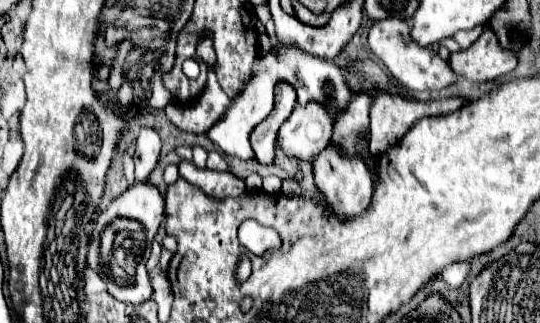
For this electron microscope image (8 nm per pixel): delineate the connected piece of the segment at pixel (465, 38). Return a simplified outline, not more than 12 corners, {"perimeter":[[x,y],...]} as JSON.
{"perimeter":[[485,27],[459,31],[453,39],[467,47],[483,33]]}

